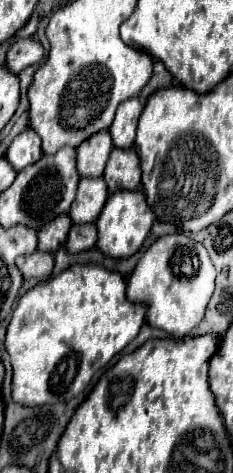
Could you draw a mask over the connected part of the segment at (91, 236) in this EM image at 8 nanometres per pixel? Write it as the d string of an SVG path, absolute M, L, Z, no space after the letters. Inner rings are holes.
M74 224L70 228L68 234L68 242L66 242L66 250L70 254L78 254L84 250L90 250L96 246L96 224Z

